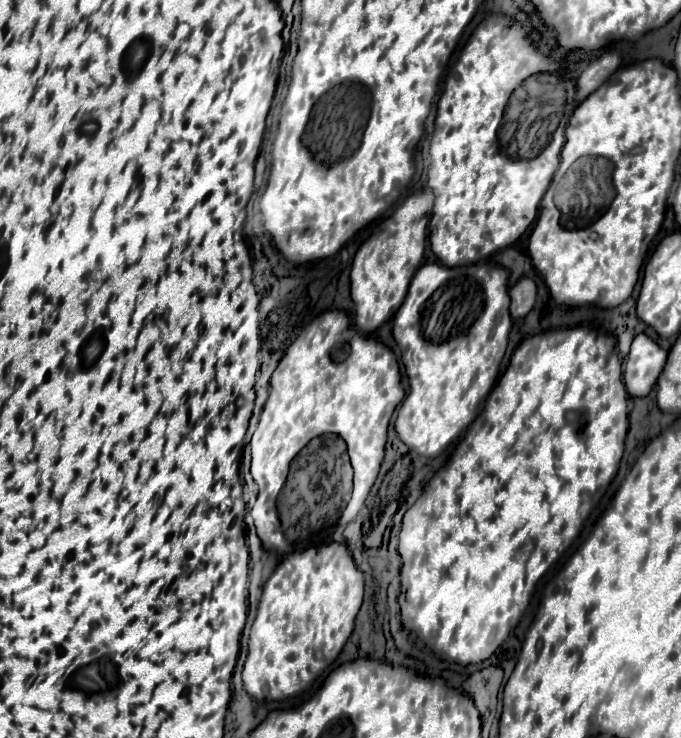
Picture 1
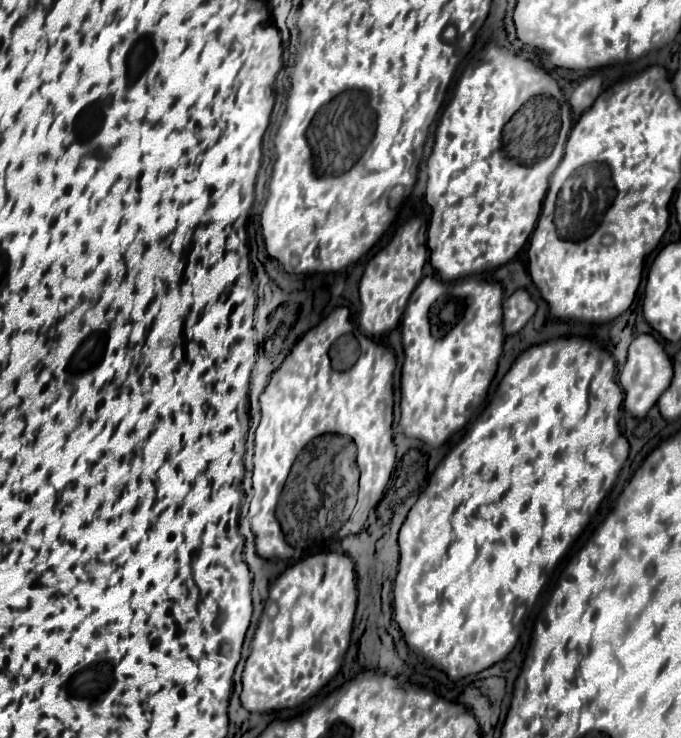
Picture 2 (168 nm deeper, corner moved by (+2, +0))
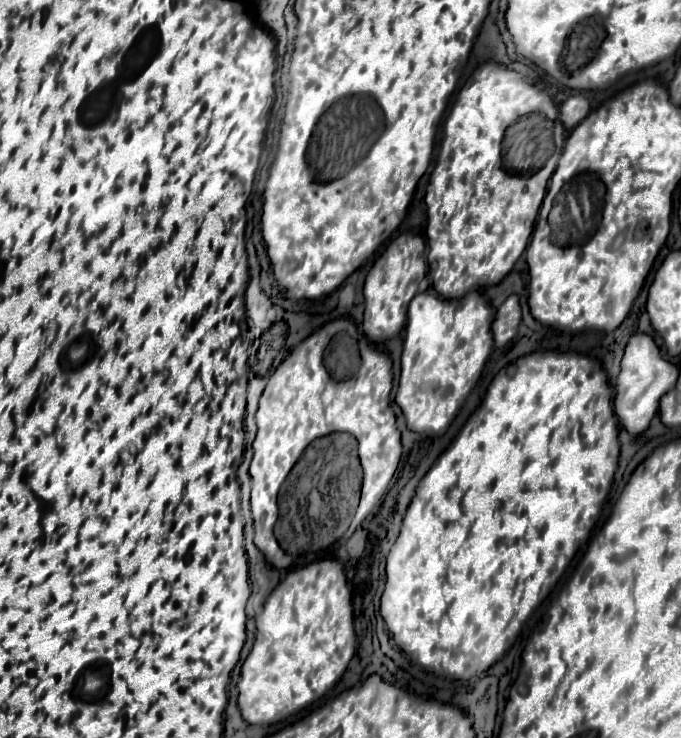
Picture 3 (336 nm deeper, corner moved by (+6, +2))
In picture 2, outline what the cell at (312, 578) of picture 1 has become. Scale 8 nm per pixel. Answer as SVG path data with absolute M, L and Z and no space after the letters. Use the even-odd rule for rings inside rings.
M328 552L290 566L270 586L270 602L278 606L278 614L274 618L262 614L242 674L242 706L258 714L302 704L340 672L356 612L352 558Z

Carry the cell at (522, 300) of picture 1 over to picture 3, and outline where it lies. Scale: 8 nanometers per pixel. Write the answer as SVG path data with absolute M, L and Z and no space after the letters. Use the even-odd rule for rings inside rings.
M512 294L504 300L504 304L496 310L494 316L494 324L492 324L492 332L494 332L494 342L496 346L504 346L506 342L510 342L520 326L520 304L518 304L518 296Z

